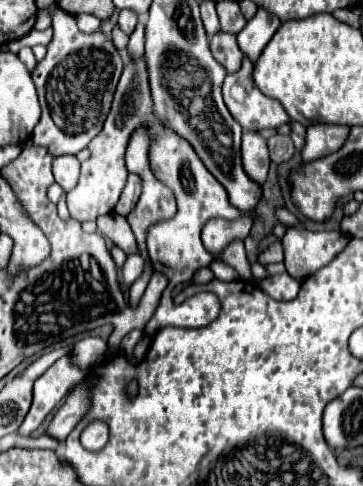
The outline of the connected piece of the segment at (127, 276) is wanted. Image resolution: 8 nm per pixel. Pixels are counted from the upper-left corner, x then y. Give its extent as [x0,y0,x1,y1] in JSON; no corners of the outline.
[120,253,144,285]

